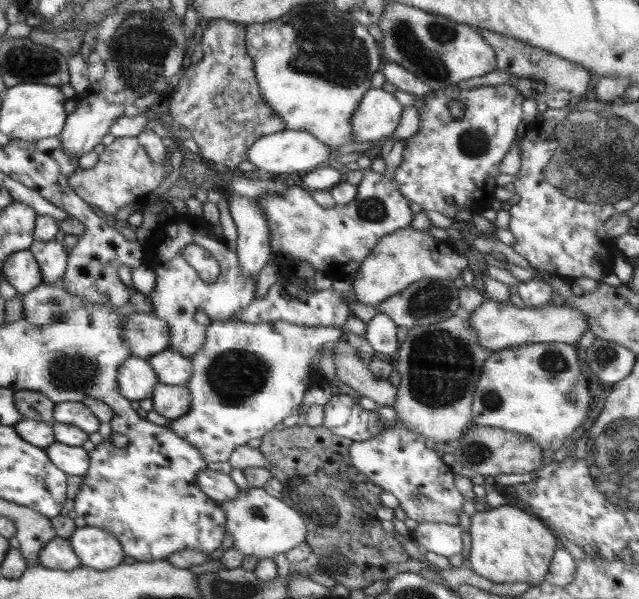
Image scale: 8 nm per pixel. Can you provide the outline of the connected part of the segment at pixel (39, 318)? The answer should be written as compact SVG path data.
M57 283L39 285L23 293L21 301L24 320L41 326L62 320L75 308L72 295Z

